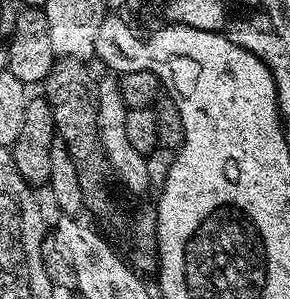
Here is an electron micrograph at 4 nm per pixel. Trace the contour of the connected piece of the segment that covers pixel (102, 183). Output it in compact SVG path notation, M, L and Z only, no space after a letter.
M61 59L50 70L42 85L42 95L54 114L54 126L57 137L66 146L74 166L78 170L78 182L82 185L82 198L85 209L93 212L100 220L105 220L118 235L124 236L128 247L126 259L137 273L155 273L158 268L156 255L156 209L151 203L140 204L127 212L116 205L114 197L108 193L110 169L108 159L104 157L104 148L100 145L100 127L98 126L98 80L92 77L89 65L82 60Z

